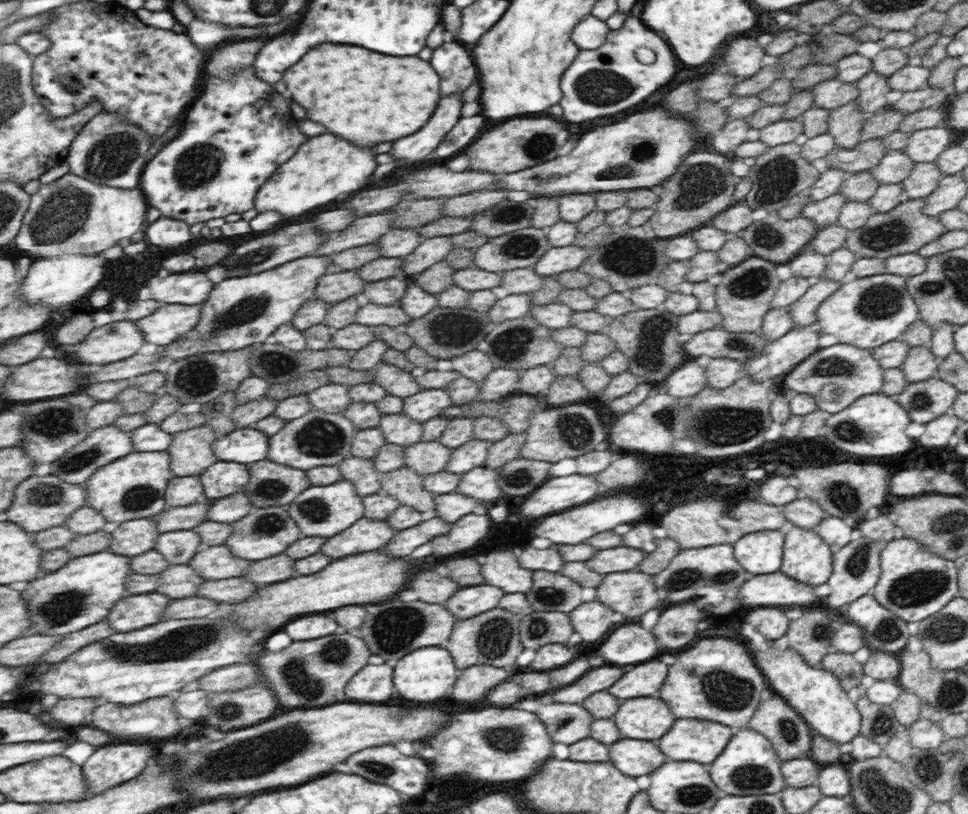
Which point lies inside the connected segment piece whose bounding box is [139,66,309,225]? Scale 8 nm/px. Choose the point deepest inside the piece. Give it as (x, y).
(231, 143)

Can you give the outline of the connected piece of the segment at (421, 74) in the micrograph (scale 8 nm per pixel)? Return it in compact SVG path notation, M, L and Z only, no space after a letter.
M321 44L303 58L303 64L297 64L287 72L285 82L293 98L309 110L311 120L325 124L329 132L335 132L357 146L393 142L419 132L441 100L441 78L427 60L417 56L383 56L351 44Z

